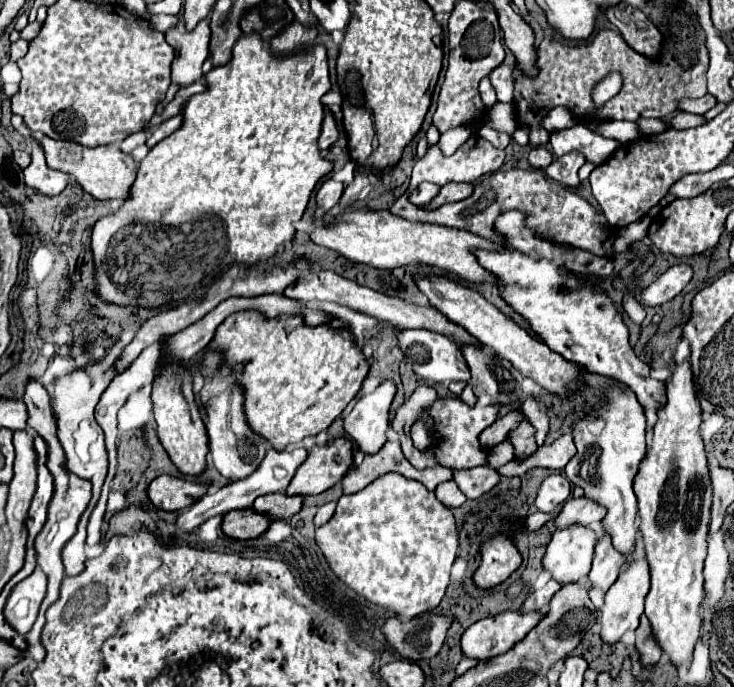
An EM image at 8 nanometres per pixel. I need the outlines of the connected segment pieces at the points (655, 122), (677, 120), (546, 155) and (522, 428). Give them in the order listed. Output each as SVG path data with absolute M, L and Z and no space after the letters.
M642 119L642 121L638 121L638 127L640 127L642 133L646 133L646 135L658 135L658 133L662 133L668 125L666 125L662 119Z
M678 111L672 119L670 119L670 127L672 129L690 129L690 127L698 127L704 125L706 119L704 115L694 115L694 113L686 113L686 111Z
M534 147L530 153L528 153L528 163L534 167L534 169L546 169L550 163L552 163L552 155L548 149L544 147Z
M522 415L522 421L518 423L518 427L514 427L508 433L508 441L514 447L516 461L526 461L538 449L536 439L534 439L534 427L526 415Z

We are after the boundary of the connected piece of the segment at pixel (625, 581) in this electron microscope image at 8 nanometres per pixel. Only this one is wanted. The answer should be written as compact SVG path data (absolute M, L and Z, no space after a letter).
M634 559L628 563L628 567L620 573L616 583L608 589L604 597L604 605L598 609L600 615L600 639L608 645L614 645L620 641L620 637L626 631L634 631L638 627L638 619L644 609L644 597L650 589L650 575L648 575L648 565L646 559Z

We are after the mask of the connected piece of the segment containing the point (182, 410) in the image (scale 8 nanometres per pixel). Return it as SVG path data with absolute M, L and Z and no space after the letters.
M186 365L182 367L164 367L152 389L152 403L154 403L154 417L158 423L158 437L164 449L168 451L172 463L184 475L202 475L206 471L206 453L208 453L208 435L206 427L198 415L198 407L194 403L192 393L192 375L188 373Z

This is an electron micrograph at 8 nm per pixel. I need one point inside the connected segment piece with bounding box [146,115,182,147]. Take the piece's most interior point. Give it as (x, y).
(169, 126)

